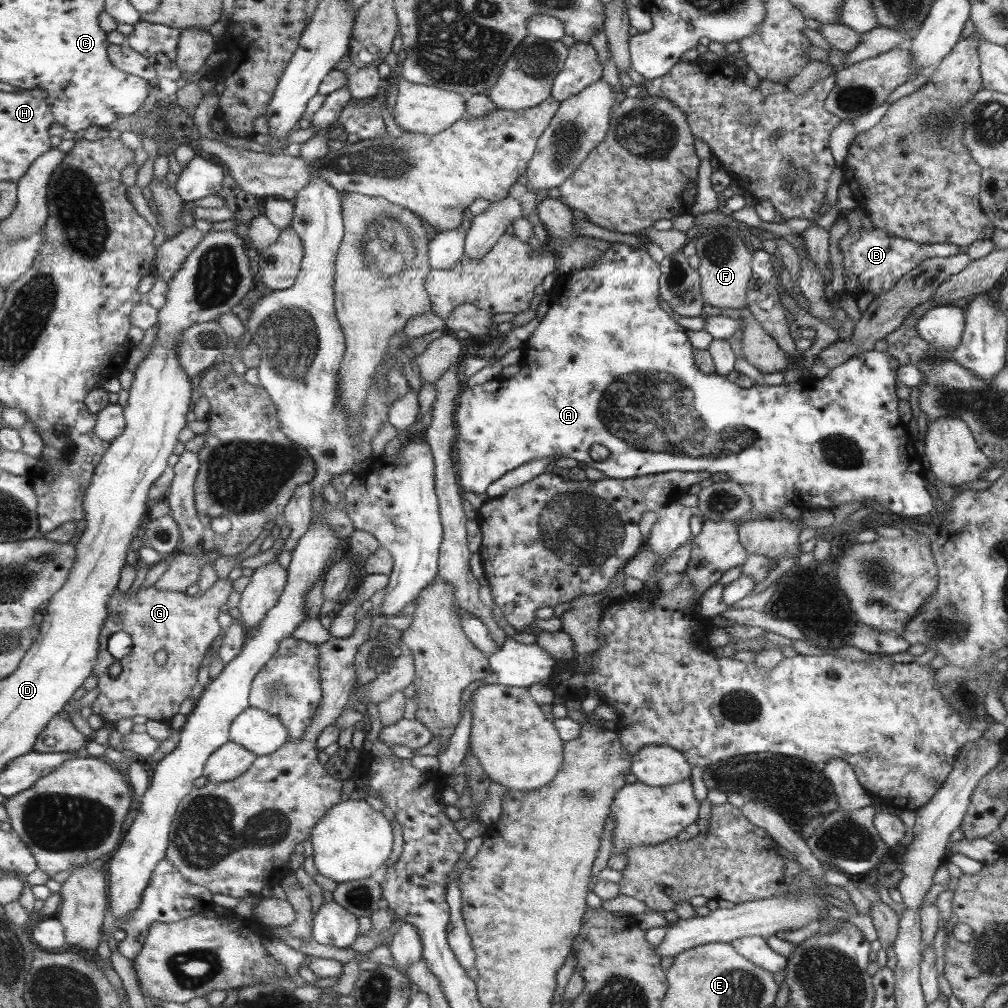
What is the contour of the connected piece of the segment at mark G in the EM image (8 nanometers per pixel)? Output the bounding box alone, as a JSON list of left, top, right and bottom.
[92,578,231,725]

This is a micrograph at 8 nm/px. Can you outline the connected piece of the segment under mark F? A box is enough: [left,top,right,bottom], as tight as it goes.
[695,223,752,308]

